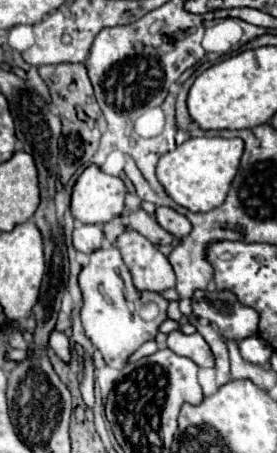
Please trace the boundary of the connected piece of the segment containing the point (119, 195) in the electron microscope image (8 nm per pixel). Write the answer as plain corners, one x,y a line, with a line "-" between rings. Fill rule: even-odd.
90,164
76,180
74,188
72,188
72,202
70,202
70,210
74,214
74,218
82,224
104,224
110,222
112,218
120,216
124,212
124,194
126,194
126,186
120,178
116,176
108,176
104,174
98,166

